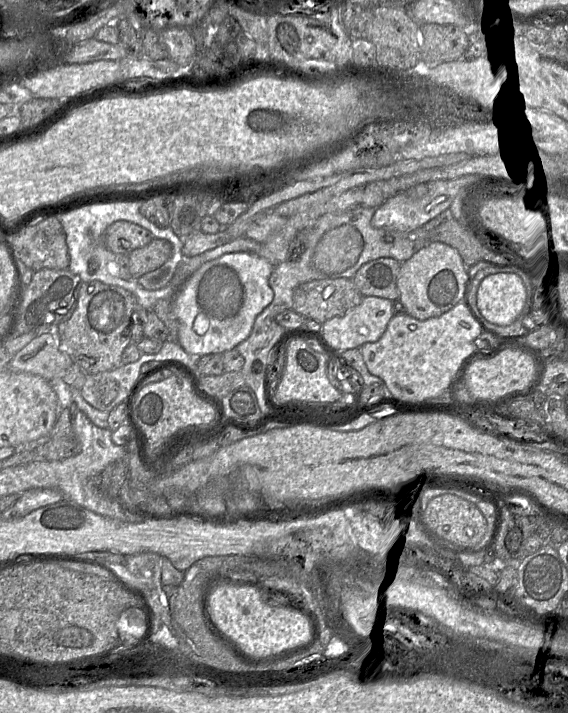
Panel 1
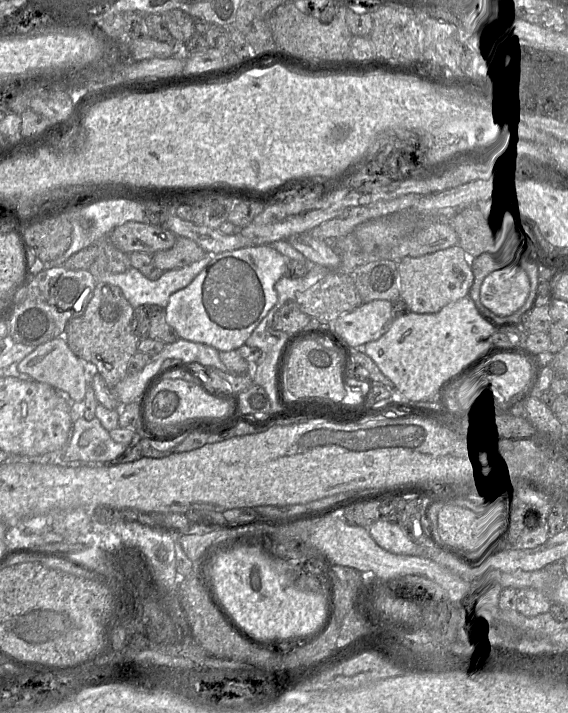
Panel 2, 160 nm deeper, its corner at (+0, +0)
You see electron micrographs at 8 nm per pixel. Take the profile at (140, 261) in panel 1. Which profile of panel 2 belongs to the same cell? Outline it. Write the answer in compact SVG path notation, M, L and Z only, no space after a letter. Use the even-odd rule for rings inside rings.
M177 237L174 245L152 255L154 265L163 270L172 270L190 265L206 256L206 252L193 240Z

